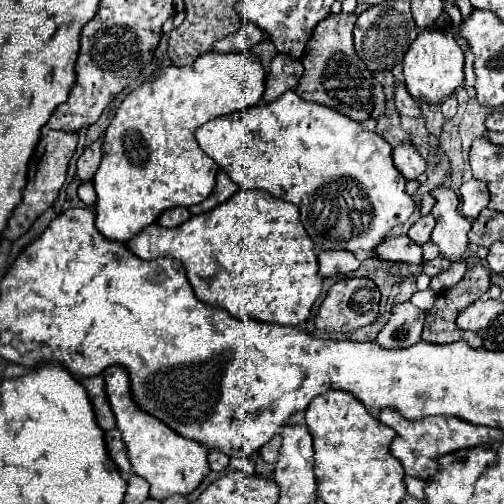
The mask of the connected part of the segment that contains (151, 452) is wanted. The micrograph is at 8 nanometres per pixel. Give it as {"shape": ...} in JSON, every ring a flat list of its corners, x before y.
{"shape":[[110,366,104,370,106,394,116,414,118,430,122,430,122,440,128,448,128,458,132,462,132,472,146,478,150,482,150,498,166,500,172,494,190,494,202,482,202,478,210,472,208,466,208,450,200,446,200,442,192,442,190,438,180,438,170,426,152,418,148,412,140,410,136,402,132,402,130,378,124,366]]}

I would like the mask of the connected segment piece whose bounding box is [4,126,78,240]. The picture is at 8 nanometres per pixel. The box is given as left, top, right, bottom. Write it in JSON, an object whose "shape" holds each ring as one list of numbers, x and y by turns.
{"shape":[[48,126,42,128,42,138,34,150,34,156,30,160,30,170,28,170,28,184,24,188,24,200,20,202,20,206,14,210,8,228,4,230,4,238,8,240,16,240,20,238,30,226,32,222,46,210,50,208,60,194,60,188,66,182,66,174,68,174,68,164,70,158,74,156,78,144,78,136,74,132,60,132,60,130,52,130]]}

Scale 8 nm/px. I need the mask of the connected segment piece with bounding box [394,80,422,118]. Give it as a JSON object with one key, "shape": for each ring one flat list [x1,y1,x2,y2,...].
{"shape":[[398,80,398,88,396,88,396,98,394,98,394,102,396,102,396,108,398,108,398,112,402,114,402,116,410,116,410,118,416,118,416,116,420,116,422,114,422,110,420,110,420,106,418,106,418,102,408,94,408,90,400,84,402,80]]}

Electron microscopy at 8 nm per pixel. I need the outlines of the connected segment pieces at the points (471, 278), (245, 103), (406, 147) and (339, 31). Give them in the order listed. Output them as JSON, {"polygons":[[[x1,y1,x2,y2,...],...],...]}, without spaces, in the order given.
{"polygons":[[[480,264,470,268,456,286,444,290,438,296,432,310,426,312,422,338,432,344,450,344,468,336,466,332,456,328,454,320,460,310,468,308,474,300,478,300,484,292,488,292,488,288,490,288,490,270,486,270]],[[208,52,196,58,192,66,168,66,164,69,164,74,148,78,142,86,130,92,116,110,116,116,102,138,104,156,98,172,94,174,96,228,100,230,100,234,108,240,128,242,130,238,138,236,140,230,154,224,164,210,204,202,214,190,216,174,220,168,208,154,200,150,196,142,196,130,216,116,224,116,258,104,264,92,264,76,264,68,252,52]],[[402,142,394,148,394,166,404,174,406,180,418,178,426,170,426,160,412,142]],[[356,12,330,14,314,28,312,38,306,44,306,52,300,58,304,64,304,74,296,86,296,94,304,100,312,100,324,106,338,110,340,114,364,122,376,120,386,112,386,94,384,86,374,80,372,72,364,66,364,60,356,58,352,44,352,28,356,22]]]}

